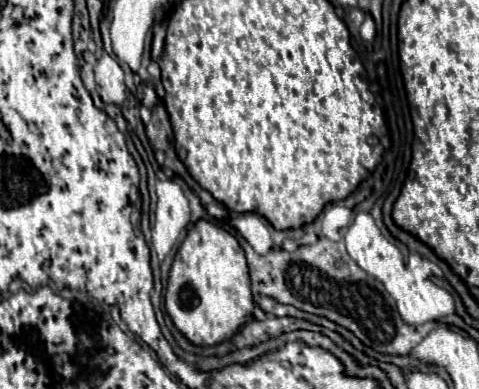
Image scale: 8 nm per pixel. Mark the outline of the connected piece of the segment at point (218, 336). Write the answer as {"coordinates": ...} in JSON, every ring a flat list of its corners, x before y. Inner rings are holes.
{"coordinates":[[206,219,192,223,172,261,164,305,174,325,196,345,216,345,236,333,252,315,248,265,236,237]]}

